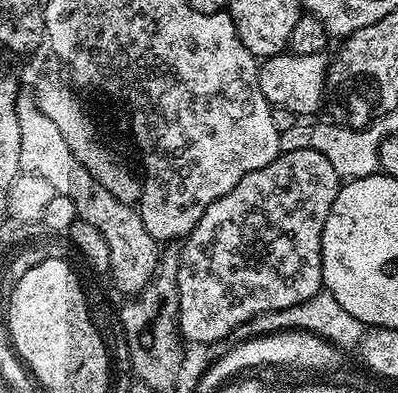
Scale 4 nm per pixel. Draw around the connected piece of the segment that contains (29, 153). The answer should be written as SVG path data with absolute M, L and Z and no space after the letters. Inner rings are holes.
M22 93L17 96L17 112L19 113L19 165L27 175L38 175L48 181L54 195L71 197L75 201L77 217L87 221L87 225L95 225L99 233L103 233L103 241L107 241L109 250L108 274L113 275L113 283L125 294L132 297L142 291L155 273L159 258L158 240L147 233L141 220L141 212L136 206L119 201L119 197L111 197L91 173L79 162L79 157L71 153L63 133L59 133L59 125L39 109L36 98L32 94Z

